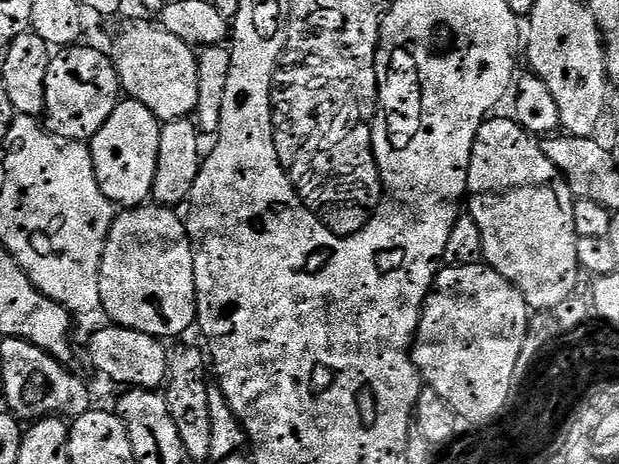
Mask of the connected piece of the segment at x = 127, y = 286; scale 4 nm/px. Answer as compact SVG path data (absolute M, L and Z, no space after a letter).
M140 205L120 210L111 222L107 243L103 246L99 274L102 314L107 314L116 327L128 327L164 341L185 334L197 323L191 238L187 235L184 216L175 211L178 210L167 205Z

